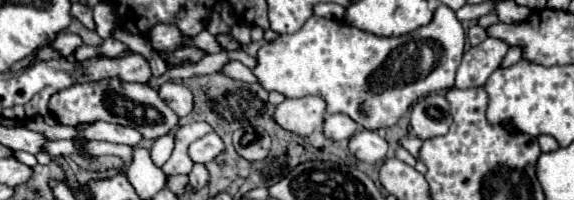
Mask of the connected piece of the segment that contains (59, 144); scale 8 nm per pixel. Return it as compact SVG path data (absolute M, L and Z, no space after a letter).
M51 140L49 144L45 144L45 152L51 154L53 158L57 158L57 156L67 158L77 152L77 144L69 142L69 140Z

